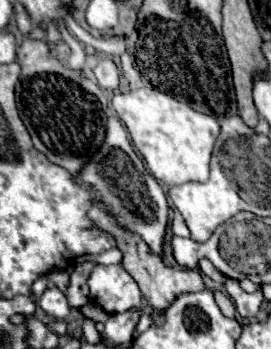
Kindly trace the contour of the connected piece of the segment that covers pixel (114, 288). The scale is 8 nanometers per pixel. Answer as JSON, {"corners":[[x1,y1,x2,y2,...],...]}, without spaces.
{"corners":[[96,265,88,277,90,299,106,313,124,313,142,303,140,289,132,275,118,265]]}

